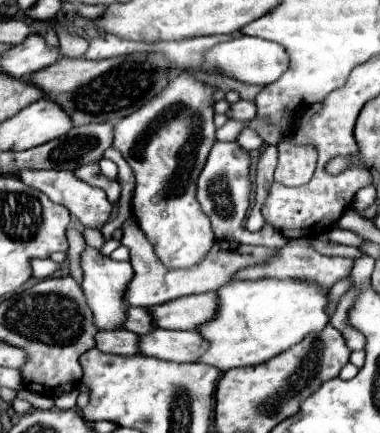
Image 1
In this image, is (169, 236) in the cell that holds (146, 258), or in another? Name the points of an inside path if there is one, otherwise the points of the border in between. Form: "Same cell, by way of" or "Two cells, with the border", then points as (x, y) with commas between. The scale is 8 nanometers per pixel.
Two cells, with the border (137, 224), (154, 246), (158, 259), (170, 269), (189, 269), (201, 264), (205, 260), (206, 255), (213, 249), (214, 243), (217, 240)

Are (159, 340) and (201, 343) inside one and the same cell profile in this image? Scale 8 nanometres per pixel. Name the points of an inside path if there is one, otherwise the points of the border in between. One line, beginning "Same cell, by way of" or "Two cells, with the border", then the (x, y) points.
Same cell, by way of (180, 342)

